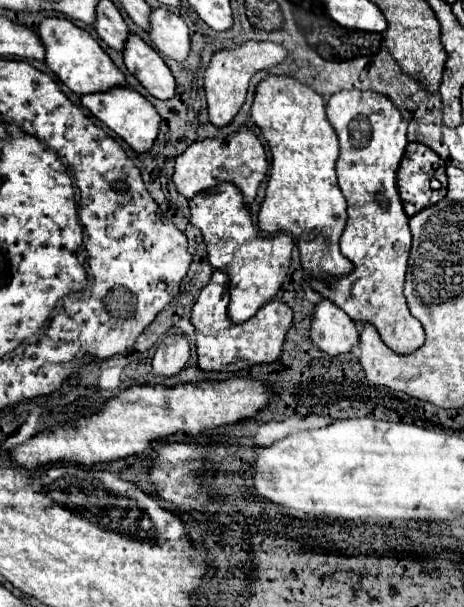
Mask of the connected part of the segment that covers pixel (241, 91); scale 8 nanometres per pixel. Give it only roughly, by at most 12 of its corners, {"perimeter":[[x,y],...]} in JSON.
{"perimeter":[[247,42],[217,52],[205,72],[211,124],[231,124],[249,80],[287,50]]}

